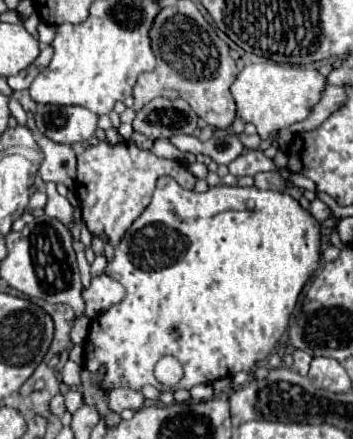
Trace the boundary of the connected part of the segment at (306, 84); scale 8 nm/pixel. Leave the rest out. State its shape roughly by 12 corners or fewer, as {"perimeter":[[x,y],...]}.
{"perimeter":[[250,63],[232,83],[238,117],[268,139],[322,99],[316,69]]}

